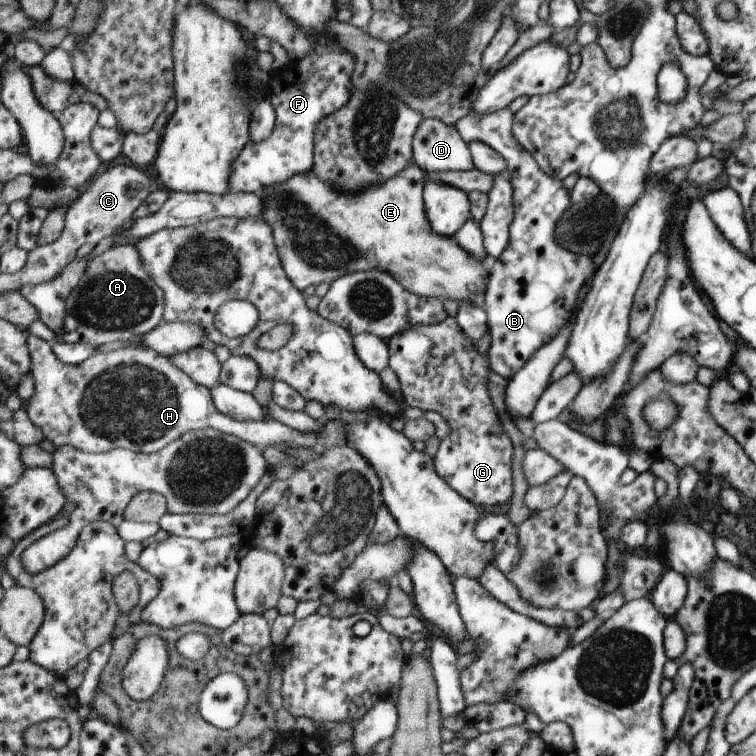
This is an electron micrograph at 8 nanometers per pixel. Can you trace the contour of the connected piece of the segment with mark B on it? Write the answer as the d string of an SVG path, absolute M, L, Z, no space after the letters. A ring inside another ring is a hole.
M505 107L500 111L475 114L468 112L459 122L454 124L457 132L466 142L482 142L497 151L507 164L505 172L507 182L511 186L511 202L513 202L513 218L509 224L507 244L494 260L490 261L489 270L491 278L481 305L487 313L488 335L490 344L487 347L487 364L495 374L501 378L509 378L517 370L524 366L544 344L549 343L573 318L576 309L576 298L581 290L585 290L585 284L592 276L595 265L589 256L571 254L569 250L561 248L555 240L555 222L563 216L563 210L572 204L569 198L571 194L563 188L560 180L543 174L531 155L518 145L511 132L513 112Z

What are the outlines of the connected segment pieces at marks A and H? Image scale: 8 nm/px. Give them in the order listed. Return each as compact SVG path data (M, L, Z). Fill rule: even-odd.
M120 242L115 247L111 248L109 252L101 254L93 258L93 262L87 266L87 274L81 278L79 286L71 292L69 300L67 300L67 318L65 318L65 332L59 332L55 335L53 340L57 340L59 343L81 343L81 344L93 344L93 346L103 346L103 344L113 344L113 342L127 342L132 340L135 336L144 336L147 332L151 332L153 327L158 326L163 321L164 310L164 292L155 283L152 276L149 276L148 270L145 268L145 260L141 258L141 250L137 248L137 242Z
M24 330L25 336L28 337L29 348L31 351L31 356L33 359L32 364L32 375L34 376L36 391L33 394L31 400L23 402L23 408L27 409L27 414L29 418L41 427L43 430L43 436L45 439L49 440L56 448L61 448L62 446L73 446L73 448L81 449L81 452L86 453L106 453L115 450L116 448L126 448L138 453L154 453L160 451L166 444L172 443L174 440L180 438L181 435L185 435L188 432L193 431L204 431L205 428L211 428L211 430L218 430L221 434L227 434L227 436L236 436L239 440L244 440L247 444L254 444L257 448L263 448L263 446L273 445L282 448L311 448L314 451L327 450L327 448L335 448L339 444L345 445L345 432L343 432L343 426L339 422L331 422L331 420L321 421L321 430L319 432L297 432L293 428L289 428L280 422L267 419L259 422L241 422L238 420L233 420L233 417L225 416L224 413L219 412L216 405L213 403L211 392L208 388L203 388L200 384L197 384L194 380L189 380L188 373L181 372L166 356L161 356L157 352L153 352L152 348L145 347L125 347L117 349L115 351L110 351L107 353L97 352L95 355L91 356L85 360L84 363L78 365L67 364L62 360L57 358L57 354L53 352L52 343L50 341L46 342L33 336L28 330Z

